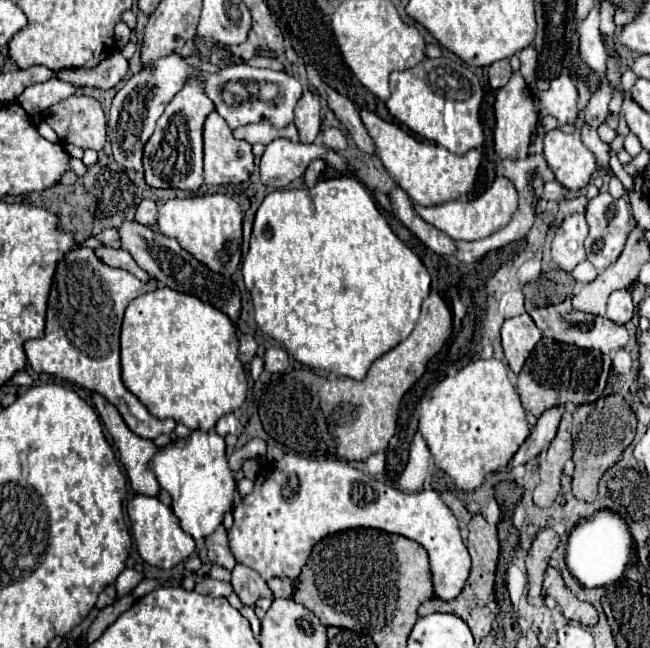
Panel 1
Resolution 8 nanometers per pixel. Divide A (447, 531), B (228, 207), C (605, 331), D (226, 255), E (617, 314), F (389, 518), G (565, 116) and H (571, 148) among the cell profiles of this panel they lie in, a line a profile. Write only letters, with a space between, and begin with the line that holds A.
A F
B D
C
E
G
H

